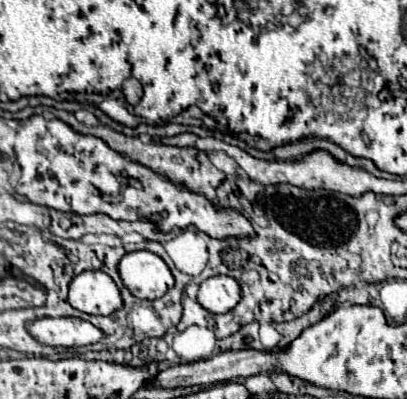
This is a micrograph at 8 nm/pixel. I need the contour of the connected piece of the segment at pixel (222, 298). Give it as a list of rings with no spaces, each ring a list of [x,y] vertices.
[[[216,275],[200,283],[196,301],[210,313],[226,313],[240,301],[240,285],[226,275]]]

